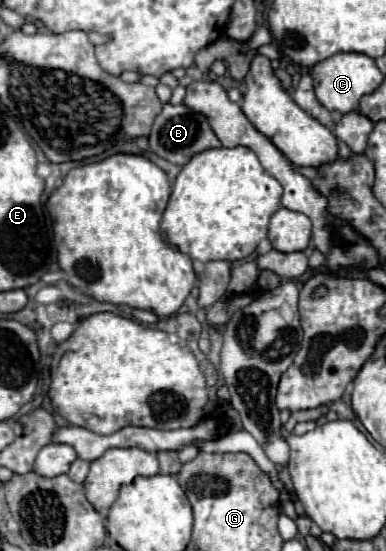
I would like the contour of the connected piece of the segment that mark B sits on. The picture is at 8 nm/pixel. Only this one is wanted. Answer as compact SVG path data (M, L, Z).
M165 103L163 111L159 113L159 117L153 123L153 129L149 135L149 147L153 153L167 159L169 163L185 165L193 155L197 155L205 149L211 149L211 147L221 147L221 143L219 143L217 135L213 133L211 125L207 123L205 115L199 115L199 111L191 111L191 107L187 107L185 103L179 103L179 105Z

